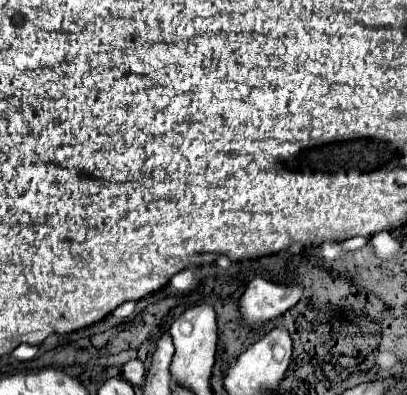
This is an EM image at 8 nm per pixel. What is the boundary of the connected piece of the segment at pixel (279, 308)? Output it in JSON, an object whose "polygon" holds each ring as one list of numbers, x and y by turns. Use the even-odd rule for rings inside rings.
{"polygon":[[255,277,249,281,241,301,239,301,239,311,241,319,249,327,263,325,269,319,275,319,283,315,289,307,293,307,303,293,301,283,293,285,283,285,269,281,265,277]]}

